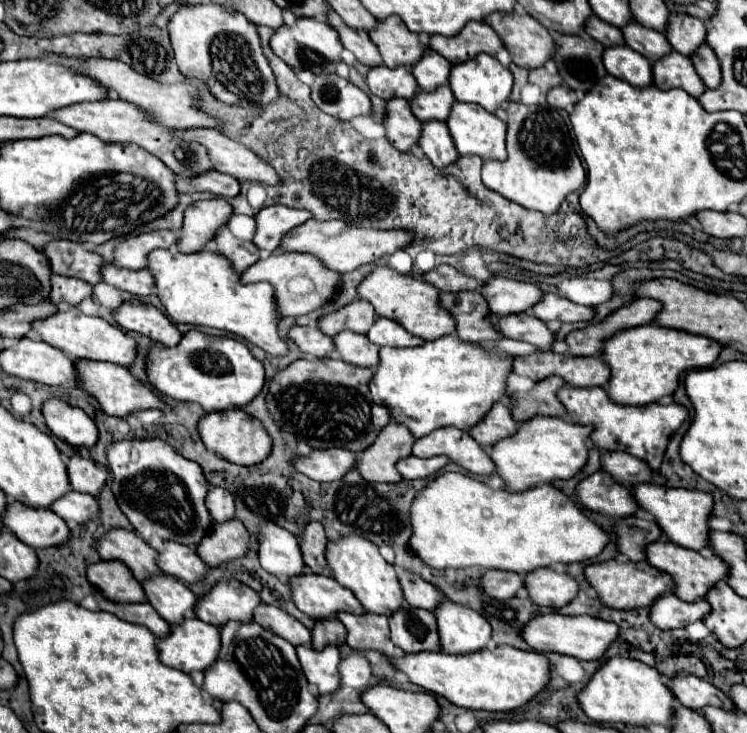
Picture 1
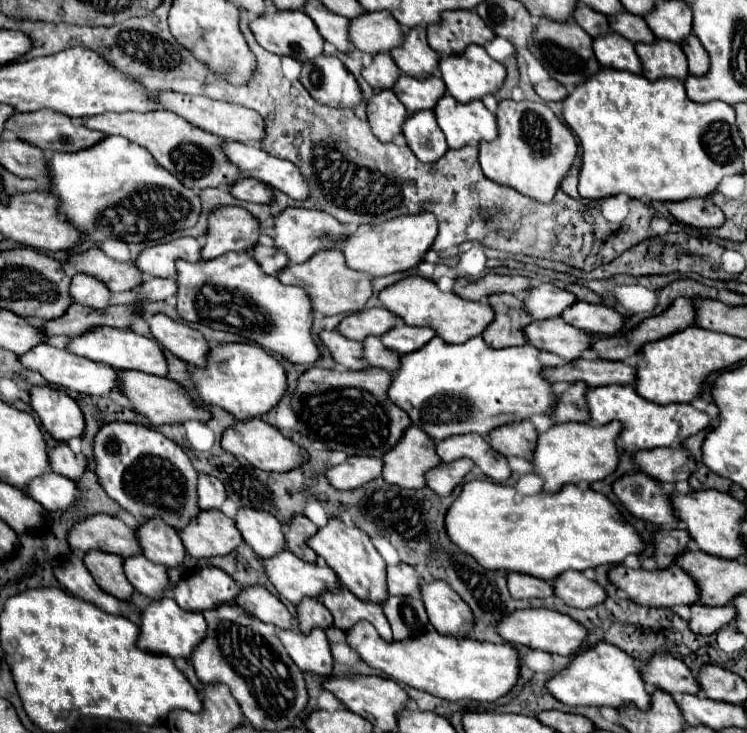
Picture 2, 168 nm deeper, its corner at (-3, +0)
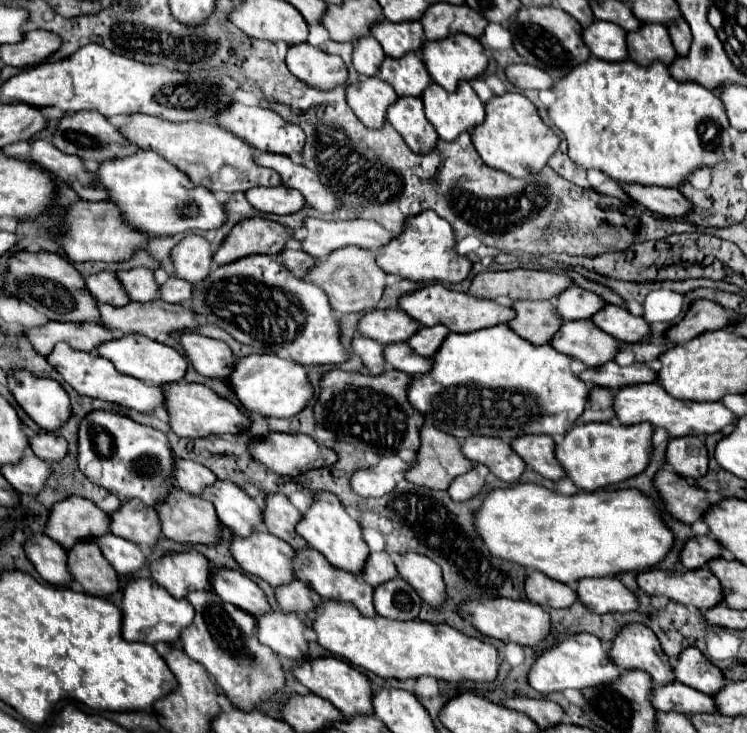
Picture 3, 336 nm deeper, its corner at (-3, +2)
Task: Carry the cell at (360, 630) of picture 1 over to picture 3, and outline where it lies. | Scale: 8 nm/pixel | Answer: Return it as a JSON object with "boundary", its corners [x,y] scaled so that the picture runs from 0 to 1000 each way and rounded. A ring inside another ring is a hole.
{"boundary":[[[415,746],[399,752],[399,757],[407,774],[402,774],[396,787],[407,793],[415,804],[420,804],[431,817],[471,823],[485,839],[503,842],[501,823],[498,823],[501,804],[493,795],[487,795],[487,790],[447,776],[442,768],[436,768],[436,763],[426,752]]]}

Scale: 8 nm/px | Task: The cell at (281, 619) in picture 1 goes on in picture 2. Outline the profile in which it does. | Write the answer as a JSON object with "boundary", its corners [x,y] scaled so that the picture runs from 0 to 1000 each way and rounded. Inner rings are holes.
{"boundary":[[[348,798],[327,801],[316,814],[316,823],[329,836],[345,842],[353,850],[364,850],[375,858],[391,858],[391,839],[375,823],[375,817],[364,812],[356,801],[348,801]]]}

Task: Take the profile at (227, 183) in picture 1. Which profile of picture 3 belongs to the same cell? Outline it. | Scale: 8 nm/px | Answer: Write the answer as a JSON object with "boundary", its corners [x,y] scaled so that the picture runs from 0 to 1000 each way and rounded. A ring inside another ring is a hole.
{"boundary":[[[337,255],[329,261],[332,277],[351,288],[351,291],[367,291],[367,293],[386,293],[396,291],[407,282],[407,269],[388,258],[388,255]]]}

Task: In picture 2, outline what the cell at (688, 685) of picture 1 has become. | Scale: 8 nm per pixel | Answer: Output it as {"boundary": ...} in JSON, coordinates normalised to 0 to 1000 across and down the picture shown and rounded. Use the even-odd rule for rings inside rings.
{"boundary":[[[878,891],[873,902],[865,902],[862,907],[857,907],[857,918],[862,924],[862,932],[876,935],[902,951],[905,945],[937,948],[937,937],[926,915],[916,907],[916,902],[900,896],[897,891]]]}

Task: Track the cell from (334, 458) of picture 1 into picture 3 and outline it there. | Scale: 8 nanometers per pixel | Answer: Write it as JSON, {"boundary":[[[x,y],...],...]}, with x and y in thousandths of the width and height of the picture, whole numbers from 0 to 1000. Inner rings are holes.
{"boundary":[[[535,613],[531,619],[534,623],[511,623],[506,634],[477,643],[469,651],[469,667],[485,678],[509,678],[525,670],[525,664],[530,664],[530,653],[535,651],[535,645],[541,645],[549,634],[541,629],[553,630],[557,623],[557,617],[548,613]]]}

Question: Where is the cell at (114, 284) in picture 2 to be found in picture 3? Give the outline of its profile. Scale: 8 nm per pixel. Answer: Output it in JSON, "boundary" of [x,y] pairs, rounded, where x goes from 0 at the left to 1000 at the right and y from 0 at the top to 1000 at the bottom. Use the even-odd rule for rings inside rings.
{"boundary":[[[195,364],[158,370],[155,378],[177,411],[193,413],[193,411],[203,411],[212,405],[212,386],[206,383],[203,370]]]}

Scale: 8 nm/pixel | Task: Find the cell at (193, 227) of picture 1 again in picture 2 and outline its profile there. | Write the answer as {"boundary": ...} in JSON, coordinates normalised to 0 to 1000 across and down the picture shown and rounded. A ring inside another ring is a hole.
{"boundary":[[[295,282],[278,296],[270,351],[286,353],[305,342],[335,342],[345,332],[348,304],[324,282]]]}

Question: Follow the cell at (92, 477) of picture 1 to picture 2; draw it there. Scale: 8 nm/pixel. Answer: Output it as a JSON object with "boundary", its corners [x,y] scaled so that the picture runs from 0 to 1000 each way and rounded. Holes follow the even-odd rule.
{"boundary":[[[78,604],[64,615],[64,632],[72,645],[80,645],[91,653],[110,651],[115,640],[115,623],[110,618],[99,618],[94,610],[88,610],[88,604]]]}

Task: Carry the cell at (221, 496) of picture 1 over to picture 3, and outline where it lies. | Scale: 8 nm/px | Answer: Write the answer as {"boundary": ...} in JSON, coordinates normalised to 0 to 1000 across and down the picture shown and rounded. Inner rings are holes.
{"boundary":[[[238,626],[236,629],[236,662],[241,667],[246,667],[254,675],[270,675],[270,670],[276,664],[284,664],[284,659],[289,659],[289,648],[260,629],[252,626]]]}

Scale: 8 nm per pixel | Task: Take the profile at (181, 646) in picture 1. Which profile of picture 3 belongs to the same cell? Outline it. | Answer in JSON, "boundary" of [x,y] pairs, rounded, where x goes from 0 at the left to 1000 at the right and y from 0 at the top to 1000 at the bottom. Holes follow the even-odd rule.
{"boundary":[[[179,790],[166,801],[163,814],[163,869],[174,877],[236,877],[241,872],[241,864],[257,853],[260,844],[260,828],[249,817],[230,817],[220,801],[206,795],[203,790]]]}

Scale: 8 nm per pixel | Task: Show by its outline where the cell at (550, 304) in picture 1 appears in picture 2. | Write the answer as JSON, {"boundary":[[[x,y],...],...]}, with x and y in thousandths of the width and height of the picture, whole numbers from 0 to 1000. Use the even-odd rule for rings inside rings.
{"boundary":[[[771,411],[752,427],[752,435],[774,449],[793,454],[795,460],[825,457],[835,446],[835,430],[809,413],[795,416],[784,411]]]}

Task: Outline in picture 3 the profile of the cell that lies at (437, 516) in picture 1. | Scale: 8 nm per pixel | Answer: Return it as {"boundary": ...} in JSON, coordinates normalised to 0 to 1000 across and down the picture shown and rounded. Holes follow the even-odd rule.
{"boundary":[[[712,659],[659,667],[637,694],[632,719],[661,760],[726,779],[758,798],[782,787],[865,779],[886,765],[902,741],[876,686],[851,667],[801,667],[771,675],[747,675]]]}

